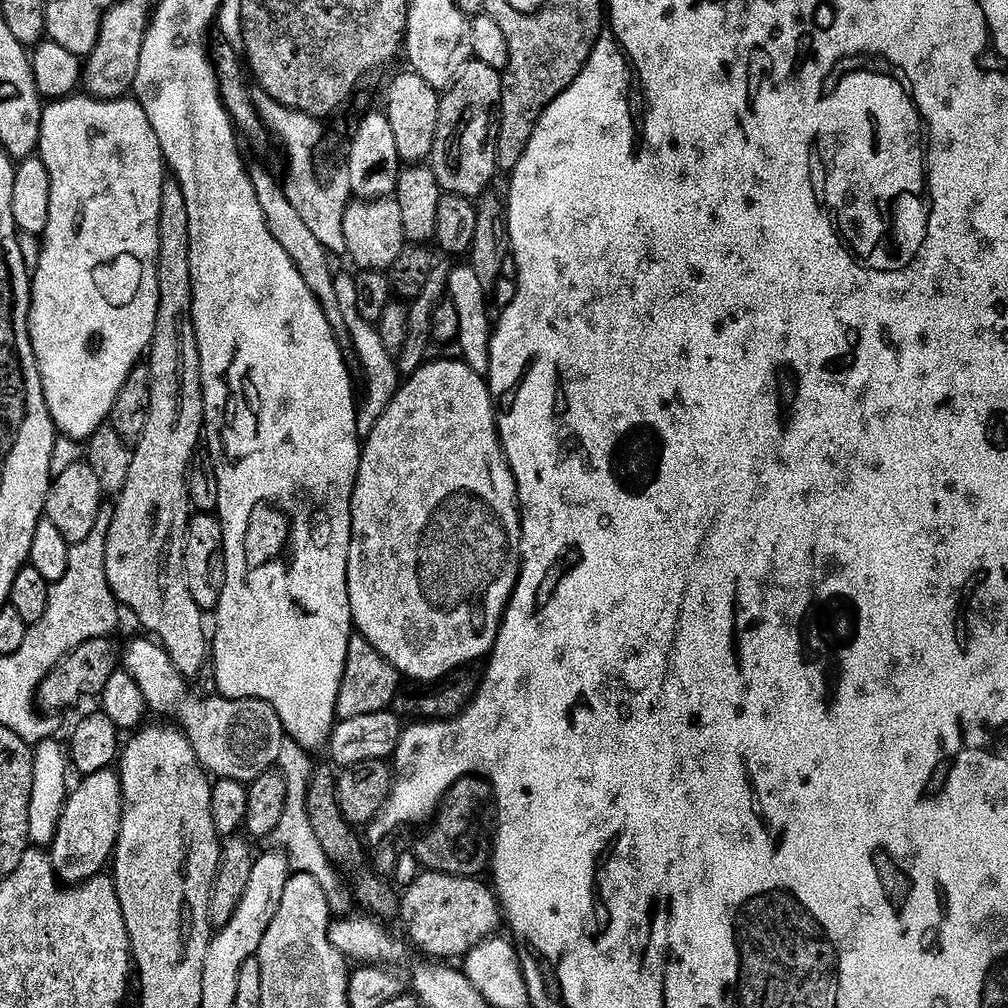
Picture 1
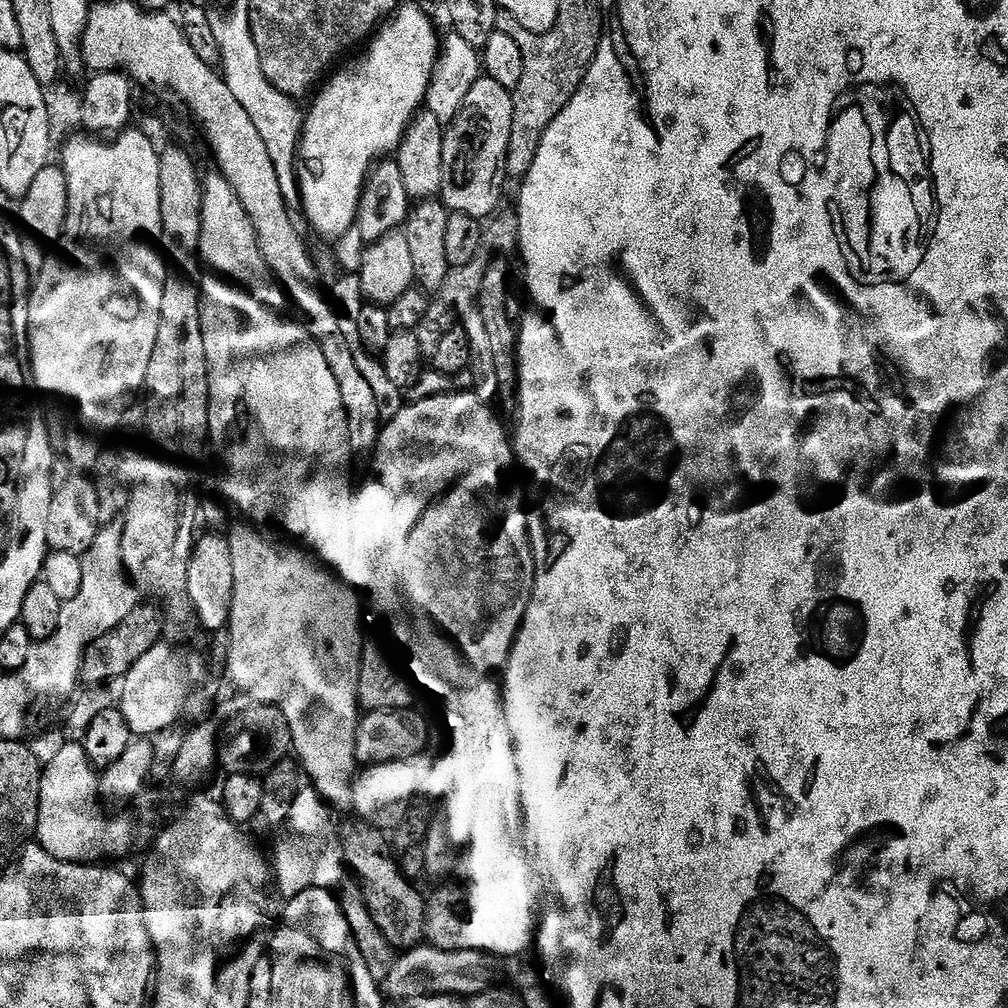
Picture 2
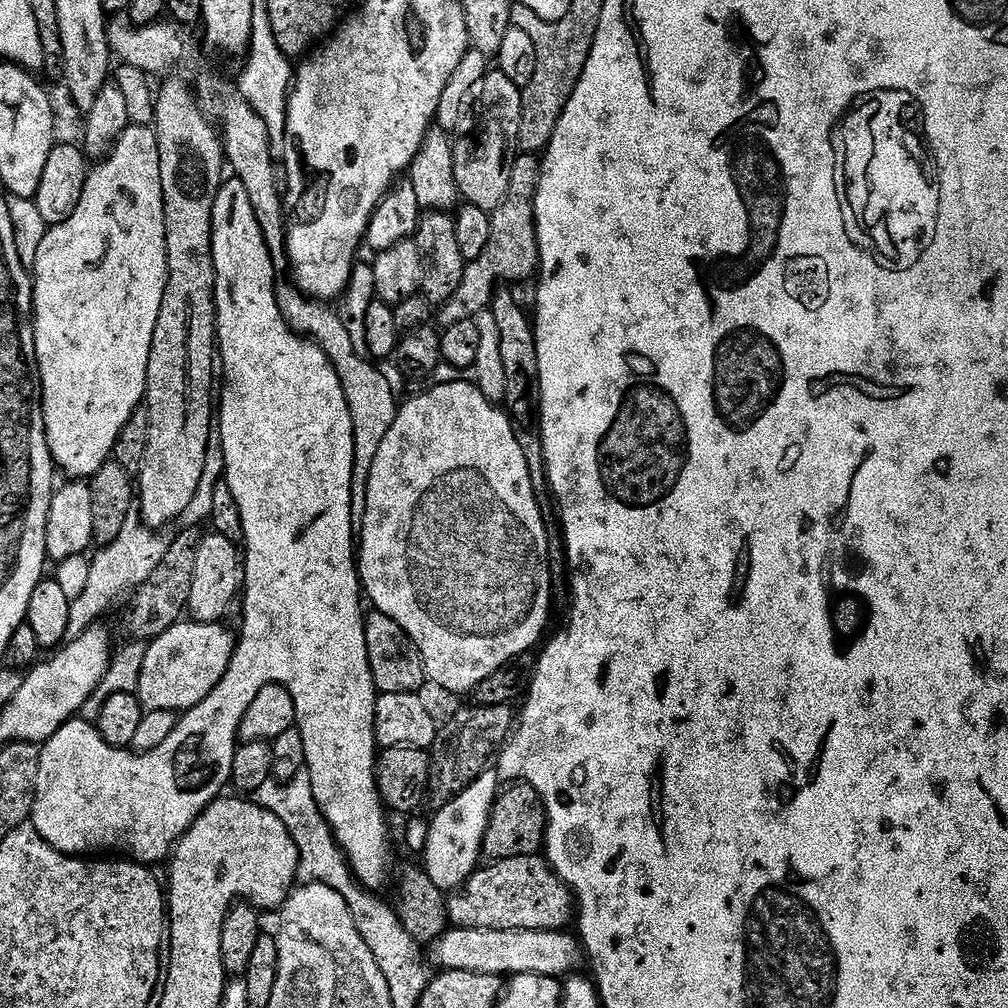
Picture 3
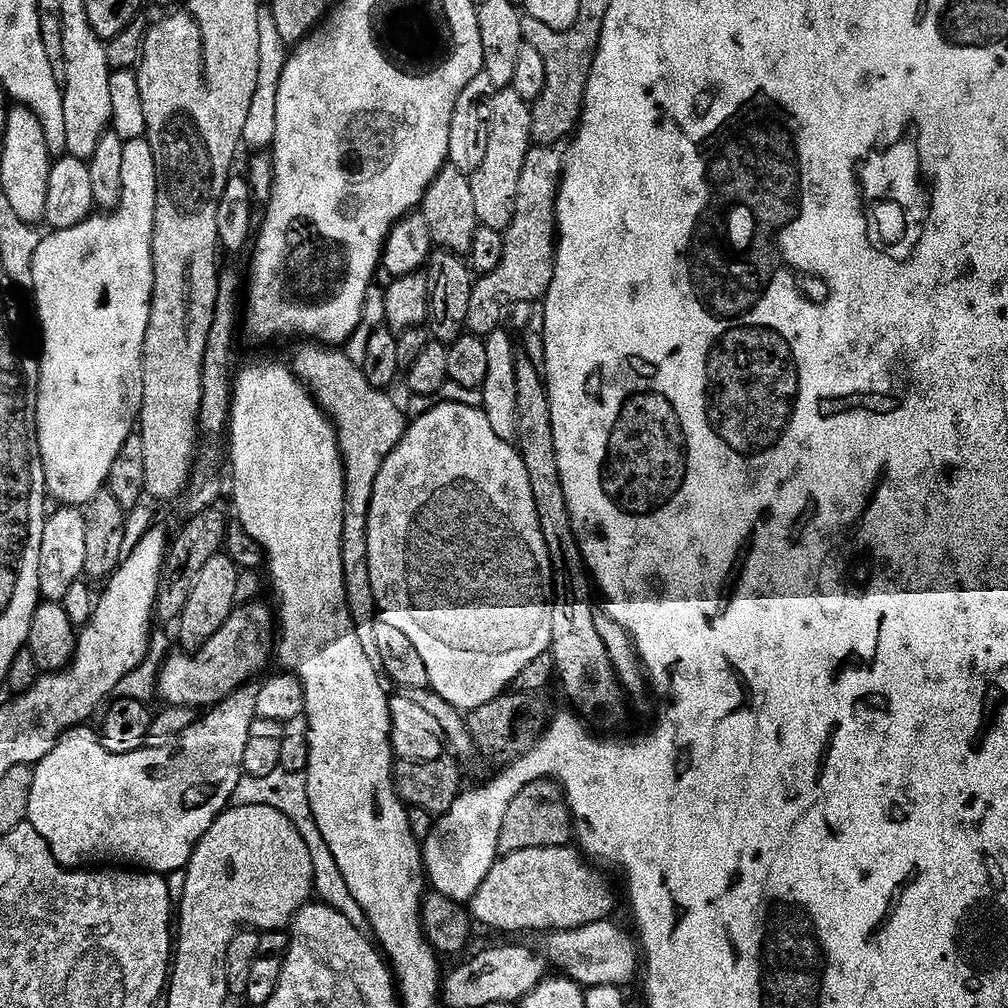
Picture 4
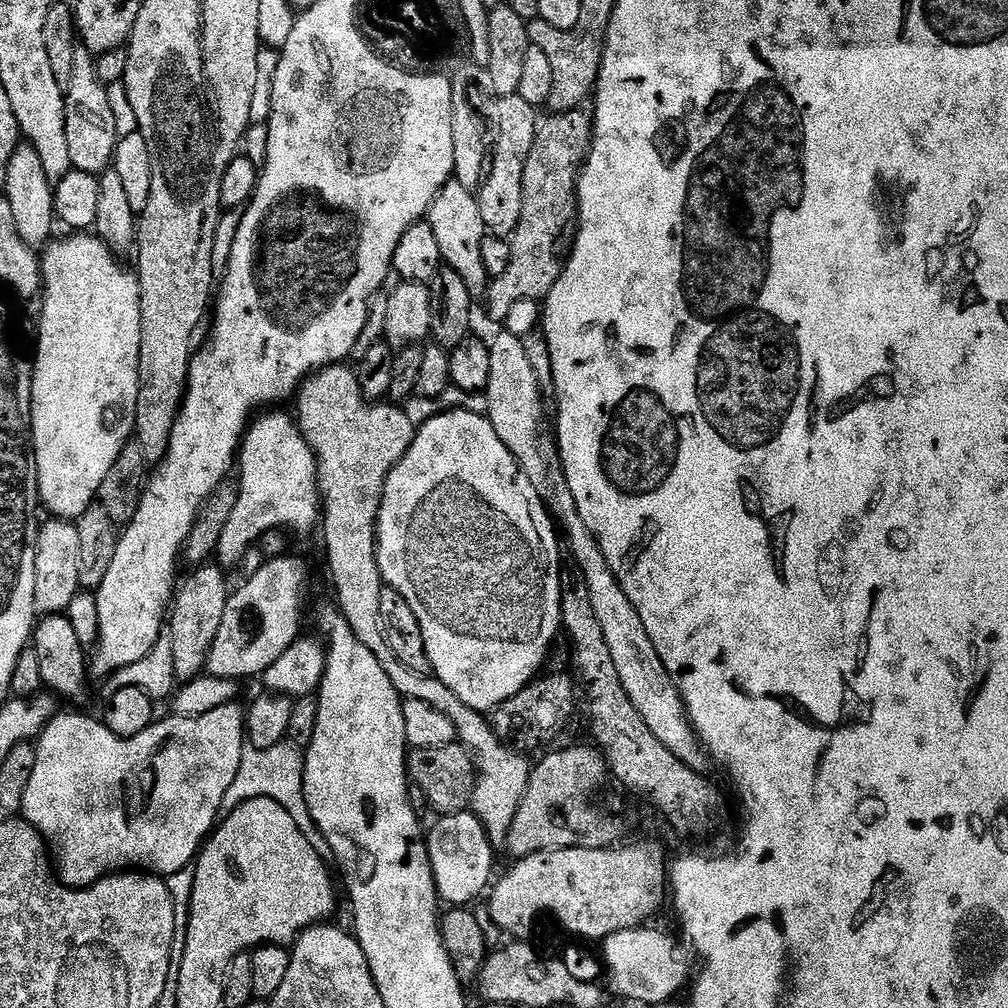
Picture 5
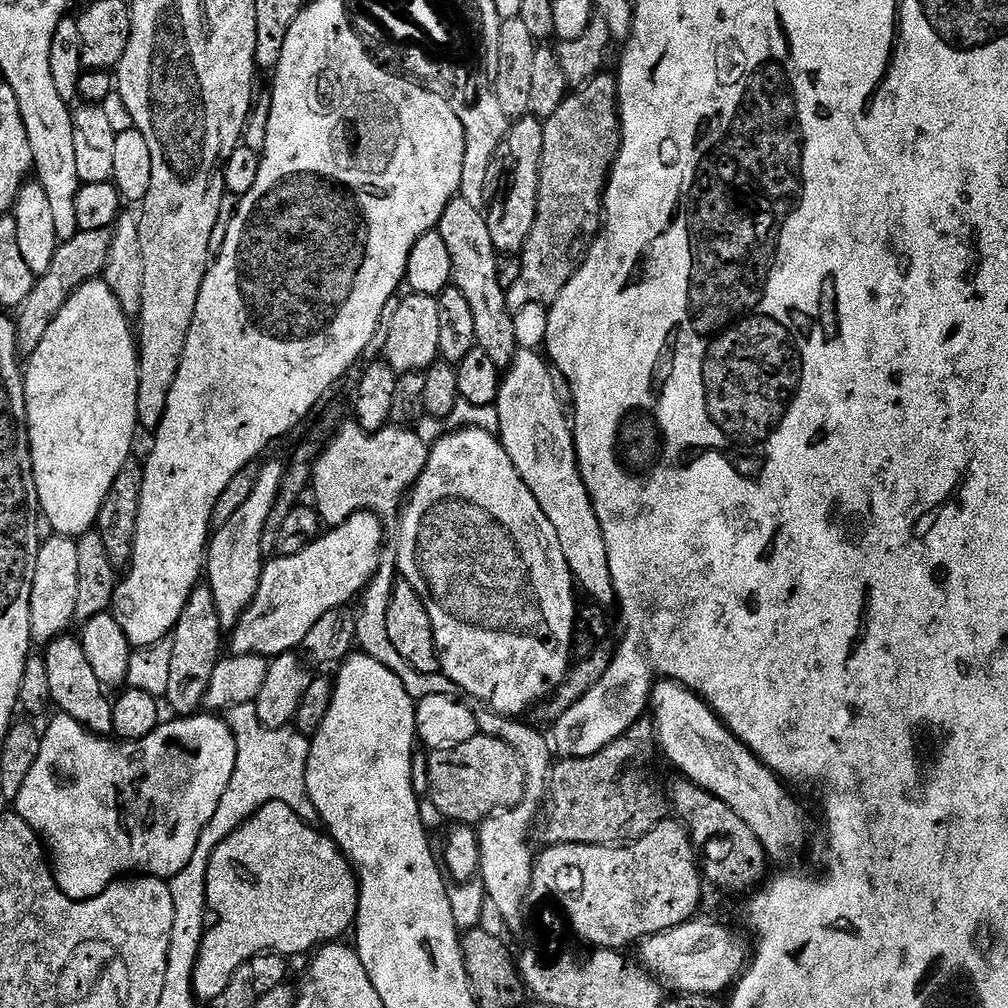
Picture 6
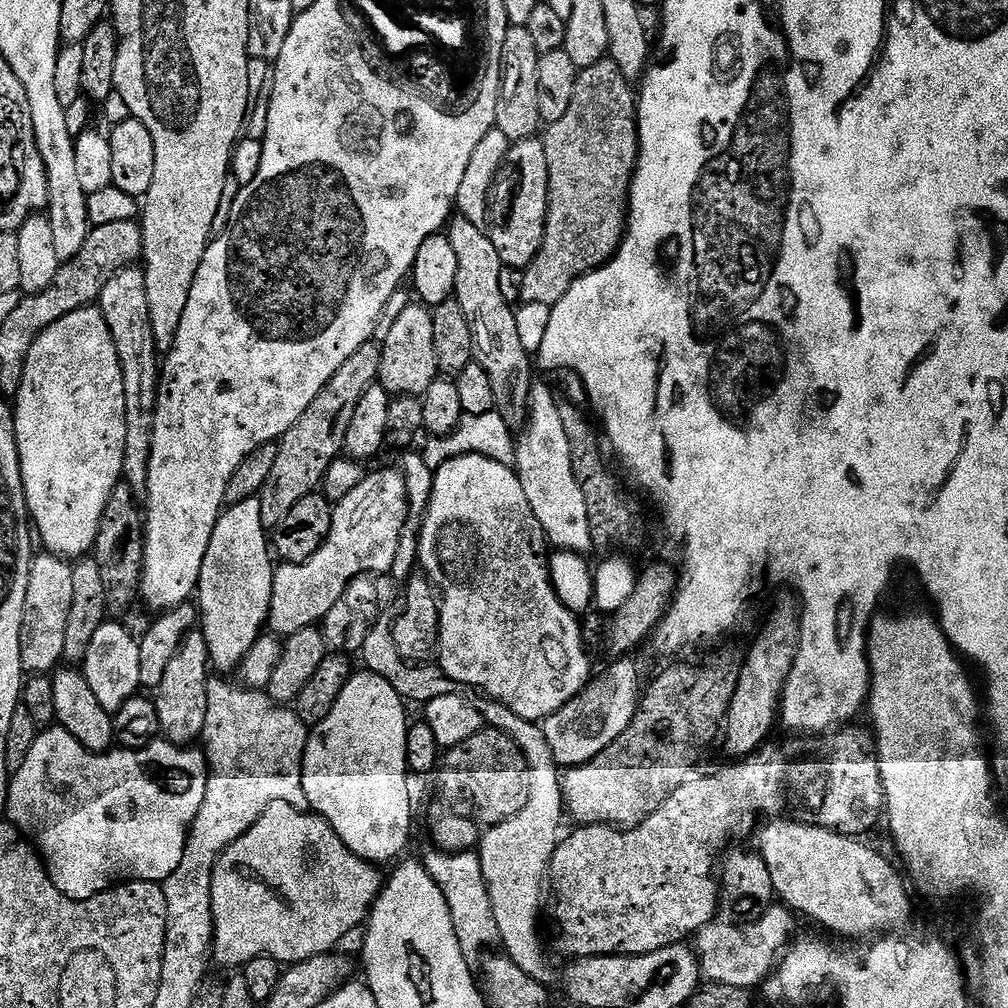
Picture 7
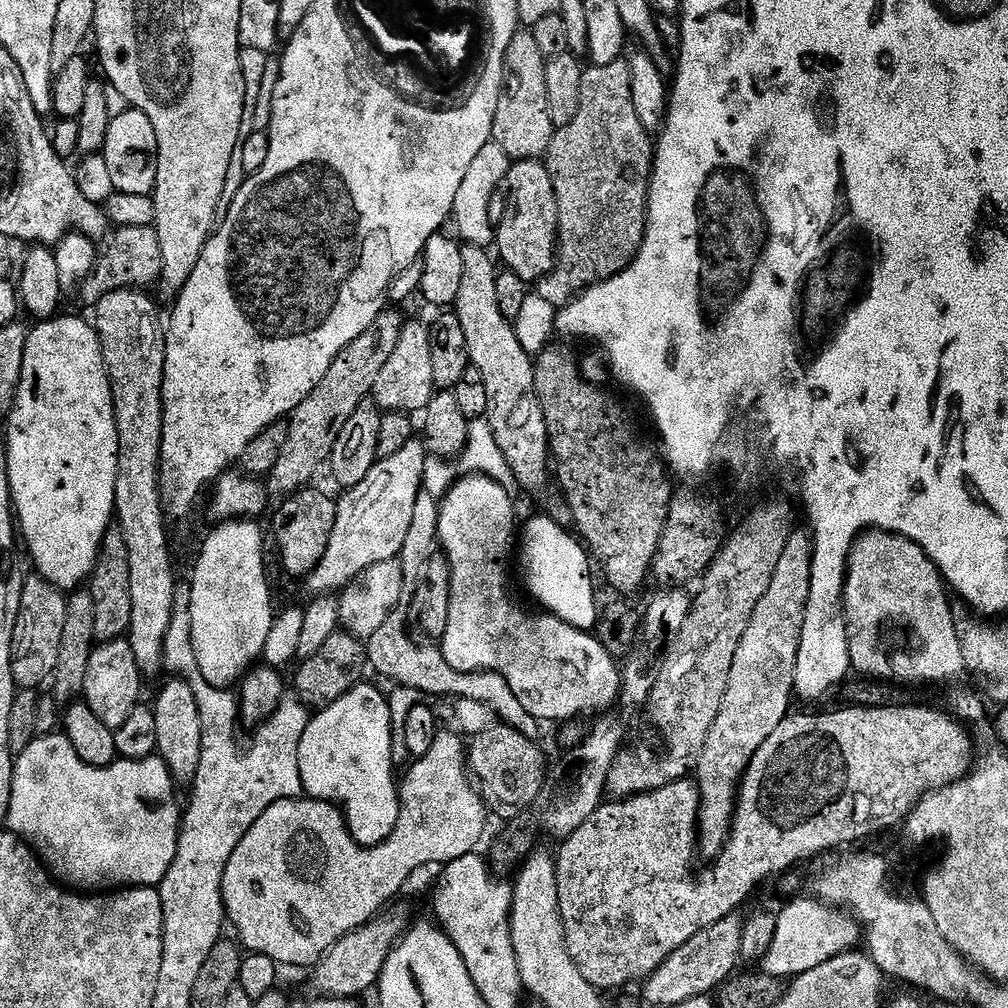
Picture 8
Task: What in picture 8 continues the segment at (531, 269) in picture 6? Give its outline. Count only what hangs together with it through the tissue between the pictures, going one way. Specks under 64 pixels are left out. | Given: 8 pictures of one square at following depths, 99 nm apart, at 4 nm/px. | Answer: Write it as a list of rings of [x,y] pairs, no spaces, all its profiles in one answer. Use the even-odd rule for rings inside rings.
[[[624,58],[610,62],[610,66],[592,64],[585,67],[582,74],[582,98],[578,98],[578,114],[574,114],[574,118],[570,118],[570,122],[566,122],[566,126],[556,128],[552,133],[552,141],[546,153],[546,163],[552,175],[554,194],[558,202],[558,230],[560,231],[560,238],[556,253],[556,266],[549,275],[543,276],[535,285],[534,292],[547,300],[547,302],[550,302],[551,306],[557,310],[568,307],[580,293],[594,287],[595,284],[601,284],[603,280],[614,278],[634,259],[644,241],[644,231],[648,225],[648,191],[652,181],[654,140],[642,126],[642,122],[638,122],[638,113],[634,111],[634,94],[630,94],[631,78],[630,66],[627,59]]]

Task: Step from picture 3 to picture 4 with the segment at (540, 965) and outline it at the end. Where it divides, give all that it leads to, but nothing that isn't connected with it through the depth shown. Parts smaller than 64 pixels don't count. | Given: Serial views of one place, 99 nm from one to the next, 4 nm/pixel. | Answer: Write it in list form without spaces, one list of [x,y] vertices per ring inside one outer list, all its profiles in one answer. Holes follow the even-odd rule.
[[[611,919],[599,920],[578,930],[551,933],[547,937],[547,963],[552,963],[560,971],[557,973],[561,977],[572,980],[585,989],[610,986],[623,989],[624,984],[630,983],[635,976],[637,979],[642,960],[634,947],[633,937],[628,937],[622,929],[615,928],[612,923]]]

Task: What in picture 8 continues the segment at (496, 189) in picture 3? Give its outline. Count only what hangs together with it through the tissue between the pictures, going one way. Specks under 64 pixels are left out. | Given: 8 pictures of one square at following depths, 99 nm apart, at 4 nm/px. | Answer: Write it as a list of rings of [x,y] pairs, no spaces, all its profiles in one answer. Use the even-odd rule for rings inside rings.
[[[543,159],[515,161],[508,172],[506,188],[512,191],[512,197],[509,198],[504,213],[501,216],[499,213],[498,223],[495,225],[494,248],[498,256],[500,251],[502,264],[504,259],[503,267],[518,274],[522,282],[532,286],[555,268],[560,238],[558,202],[547,163]]]

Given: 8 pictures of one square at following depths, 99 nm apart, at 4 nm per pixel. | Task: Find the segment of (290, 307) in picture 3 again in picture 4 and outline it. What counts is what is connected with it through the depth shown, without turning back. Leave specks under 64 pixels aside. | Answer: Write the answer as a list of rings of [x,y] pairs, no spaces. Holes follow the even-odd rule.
[[[304,342],[304,345],[296,352],[296,357],[290,360],[290,367],[296,374],[297,380],[316,397],[317,404],[328,413],[333,424],[336,425],[336,437],[340,443],[340,457],[344,459],[344,521],[342,522],[342,566],[344,567],[344,581],[346,582],[346,598],[348,609],[356,623],[356,631],[360,633],[361,640],[368,642],[373,639],[374,621],[376,615],[376,600],[378,594],[372,588],[370,582],[370,570],[368,569],[368,515],[370,514],[370,502],[374,494],[374,482],[378,476],[378,470],[382,462],[391,454],[394,446],[404,436],[406,416],[401,405],[396,405],[388,397],[387,391],[370,386],[363,367],[356,364],[340,352],[336,346],[321,346],[316,342]]]

